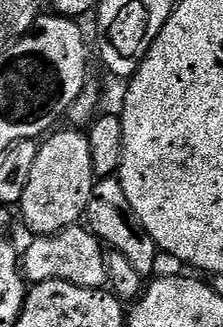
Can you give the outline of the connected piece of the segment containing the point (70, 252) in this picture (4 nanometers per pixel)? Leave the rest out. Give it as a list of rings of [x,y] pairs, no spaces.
[[[87,226],[68,227],[53,235],[42,235],[31,240],[33,243],[22,251],[22,270],[29,284],[45,283],[46,281],[66,281],[79,287],[109,286],[108,261],[106,248]]]

